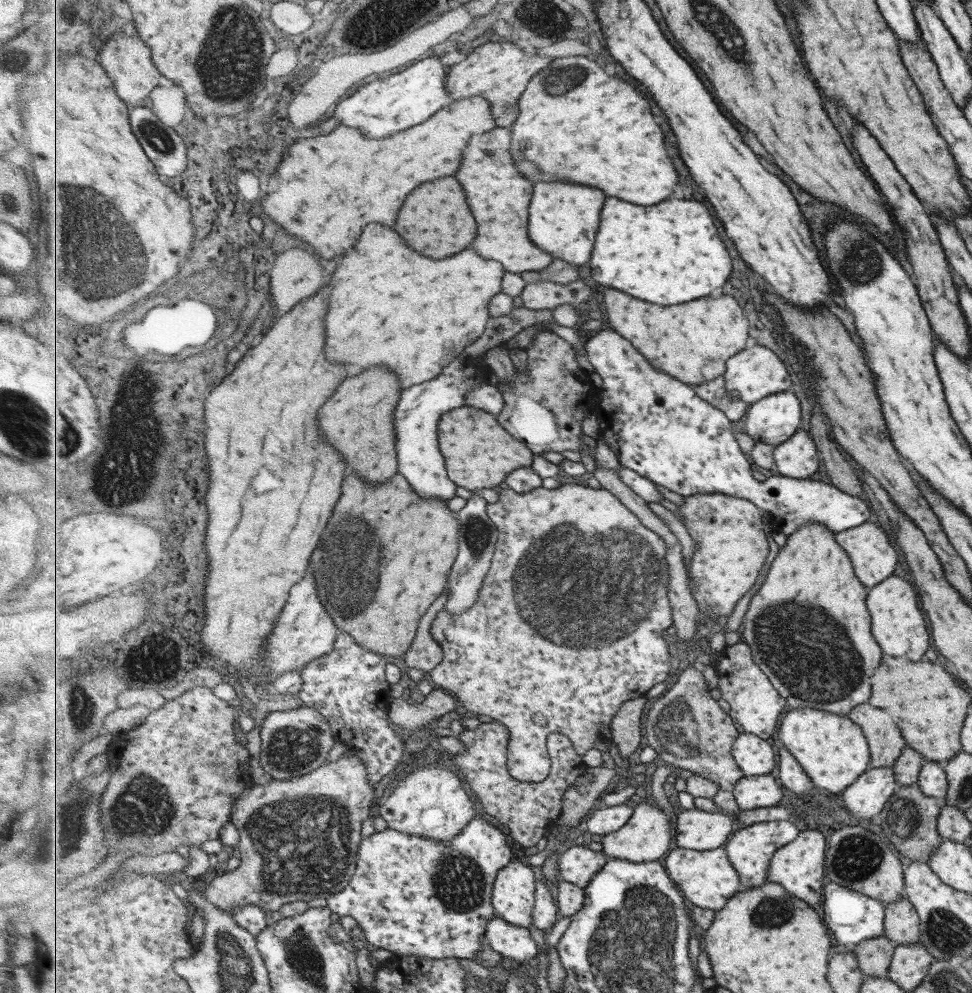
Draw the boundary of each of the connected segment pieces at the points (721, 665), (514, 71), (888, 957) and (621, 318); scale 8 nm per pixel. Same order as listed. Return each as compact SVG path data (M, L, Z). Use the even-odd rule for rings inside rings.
M742 639L735 645L728 645L720 654L716 672L719 676L719 689L722 697L731 705L730 714L734 715L738 730L742 733L757 734L770 740L778 730L780 716L784 714L789 700L776 688L772 679L756 664L750 643Z
M490 42L478 47L464 62L452 67L450 78L447 79L448 90L456 101L483 96L490 101L498 126L512 127L522 114L521 98L530 81L540 75L542 70L549 68L553 62L553 58L526 53L519 42Z
M882 934L866 938L854 948L853 954L857 955L858 966L866 976L887 976L896 947L895 942Z
M610 288L605 303L616 331L632 340L656 368L689 385L725 376L729 360L749 348L751 320L734 296L702 298L686 306L658 306Z

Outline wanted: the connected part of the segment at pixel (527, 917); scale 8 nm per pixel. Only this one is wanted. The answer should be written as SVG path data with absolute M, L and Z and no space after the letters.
M512 861L499 874L497 884L495 885L495 895L493 898L497 916L505 918L510 924L530 928L535 921L536 906L536 882L539 876L536 876L536 869L530 868L528 864L522 861Z

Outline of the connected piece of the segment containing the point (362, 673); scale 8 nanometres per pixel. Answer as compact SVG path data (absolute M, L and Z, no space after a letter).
M342 631L334 652L312 662L305 670L305 685L299 694L306 705L317 708L328 718L335 735L347 747L346 755L357 754L362 757L369 770L369 781L376 787L404 762L406 756L406 738L394 728L391 719L390 711L395 698L392 697L392 684L386 676L386 666L388 660L384 656L362 647L355 635Z

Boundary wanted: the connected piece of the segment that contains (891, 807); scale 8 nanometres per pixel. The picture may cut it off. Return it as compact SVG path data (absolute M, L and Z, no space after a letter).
M917 784L900 786L876 817L877 827L882 830L890 846L898 854L928 864L933 852L943 843L943 838L937 831L941 807L942 803L939 800L925 796Z

